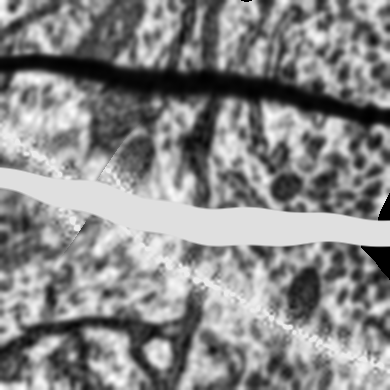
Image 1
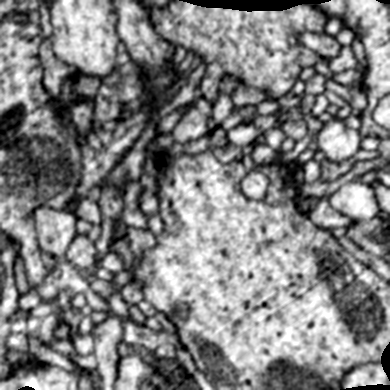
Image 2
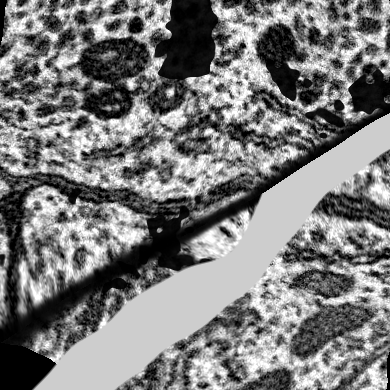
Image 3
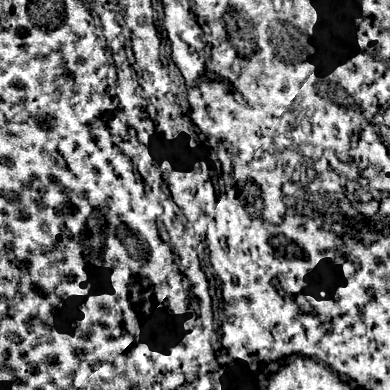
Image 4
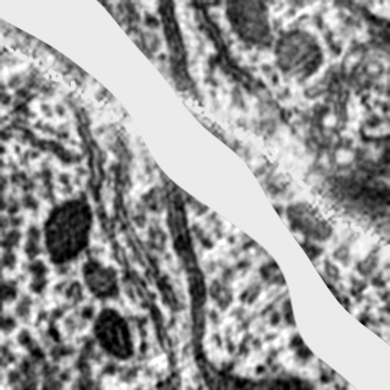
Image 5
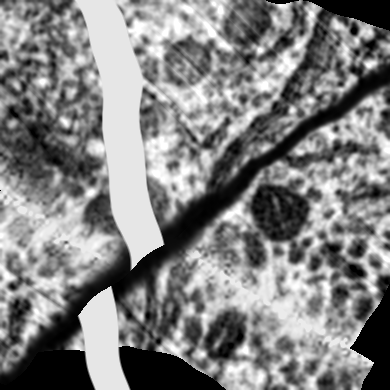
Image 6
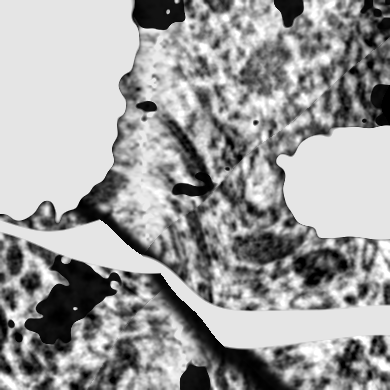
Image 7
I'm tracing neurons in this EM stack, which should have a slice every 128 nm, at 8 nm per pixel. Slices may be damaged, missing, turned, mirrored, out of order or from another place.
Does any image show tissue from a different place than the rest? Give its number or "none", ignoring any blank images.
2

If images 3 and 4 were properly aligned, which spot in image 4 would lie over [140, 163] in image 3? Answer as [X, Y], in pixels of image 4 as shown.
[185, 238]

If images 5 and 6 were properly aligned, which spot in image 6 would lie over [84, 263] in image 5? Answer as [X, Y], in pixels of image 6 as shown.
[252, 245]

